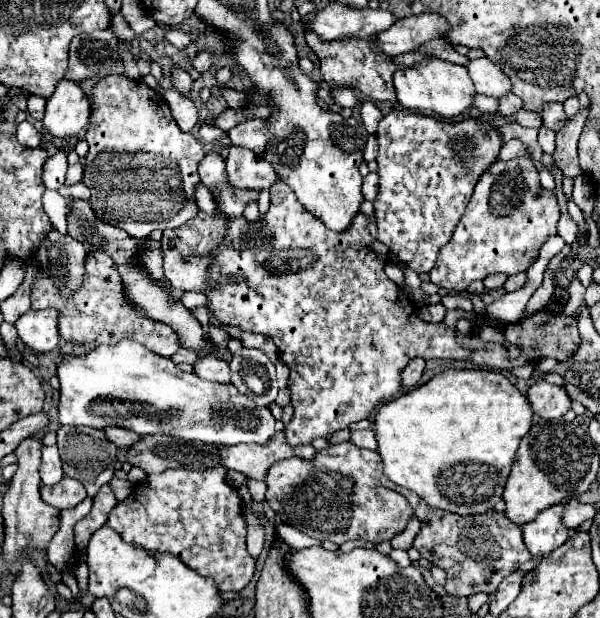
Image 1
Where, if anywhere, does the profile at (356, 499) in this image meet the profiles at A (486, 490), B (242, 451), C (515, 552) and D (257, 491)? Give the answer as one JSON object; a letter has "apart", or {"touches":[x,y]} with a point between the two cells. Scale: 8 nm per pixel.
{"A":{"touches":[380,461]},"B":{"touches":[288,458]},"C":{"touches":[411,506]},"D":{"touches":[266,489]}}

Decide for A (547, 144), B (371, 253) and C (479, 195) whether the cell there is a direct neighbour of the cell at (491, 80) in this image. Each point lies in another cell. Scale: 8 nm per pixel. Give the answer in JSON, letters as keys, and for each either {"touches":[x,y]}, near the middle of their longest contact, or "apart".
{"A":"apart","B":"apart","C":"apart"}

